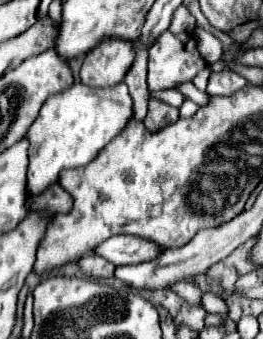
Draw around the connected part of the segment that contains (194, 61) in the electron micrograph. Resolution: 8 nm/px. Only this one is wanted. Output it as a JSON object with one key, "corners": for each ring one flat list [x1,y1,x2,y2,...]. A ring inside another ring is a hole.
{"corners":[[165,31,149,49,149,91,171,89,177,83,191,81,207,67,197,51,197,43,189,33,173,35]]}

